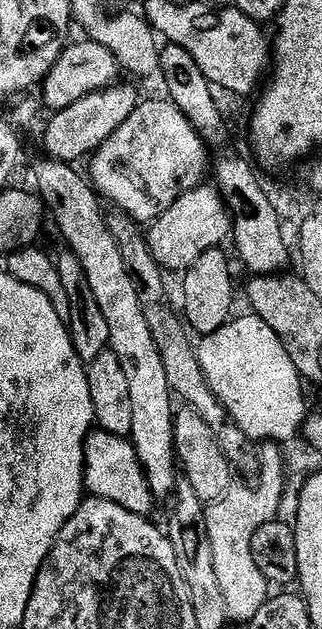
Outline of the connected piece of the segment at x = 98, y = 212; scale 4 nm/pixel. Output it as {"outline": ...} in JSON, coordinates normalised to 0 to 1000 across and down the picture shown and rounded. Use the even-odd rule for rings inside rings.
{"outline":[[[149,250],[130,254],[115,266],[112,308],[127,312],[127,321],[137,323],[161,353],[165,348],[177,353],[177,361],[189,366],[193,377],[202,378],[199,391],[224,399],[233,409],[245,409],[245,421],[258,421],[258,434],[270,434],[283,466],[295,466],[295,479],[307,479],[307,493],[332,510],[335,556],[351,558],[357,568],[370,568],[370,580],[382,580],[382,595],[394,598],[394,620],[407,625],[407,658],[419,661],[407,668],[413,712],[425,715],[425,725],[444,739],[457,765],[469,771],[478,795],[522,795],[556,766],[556,738],[537,714],[543,630],[519,606],[519,587],[506,587],[506,568],[494,568],[494,548],[481,548],[481,536],[469,536],[469,517],[457,517],[457,504],[447,502],[432,471],[419,466],[391,423],[382,421],[370,390],[345,374],[345,364],[335,362],[332,335],[323,335],[329,331],[320,328],[314,312],[301,308],[286,289],[255,273],[252,280],[236,272],[242,269],[236,264]]]}

